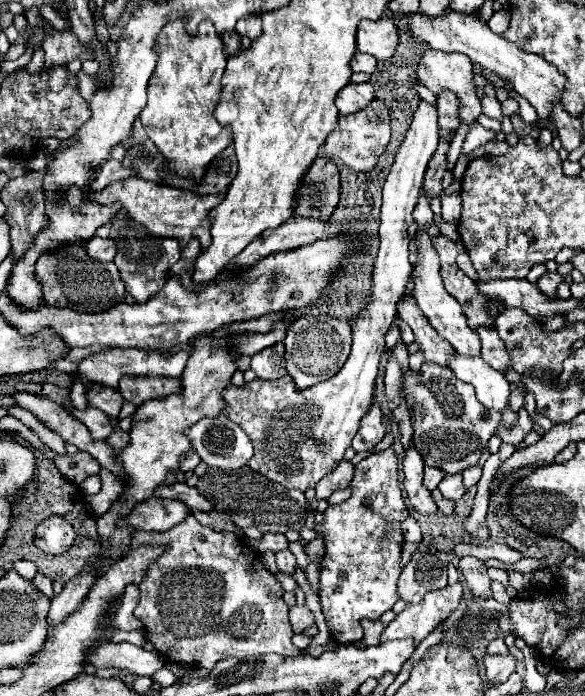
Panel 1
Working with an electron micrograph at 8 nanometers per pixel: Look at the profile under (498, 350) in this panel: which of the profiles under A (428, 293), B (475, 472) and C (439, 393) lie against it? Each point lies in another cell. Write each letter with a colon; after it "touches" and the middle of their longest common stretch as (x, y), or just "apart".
A: touches (479, 339)
B: apart
C: apart

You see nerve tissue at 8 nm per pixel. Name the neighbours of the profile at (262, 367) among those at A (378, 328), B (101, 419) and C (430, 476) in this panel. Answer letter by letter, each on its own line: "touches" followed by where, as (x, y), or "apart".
A: touches (271, 379)
B: apart
C: apart

